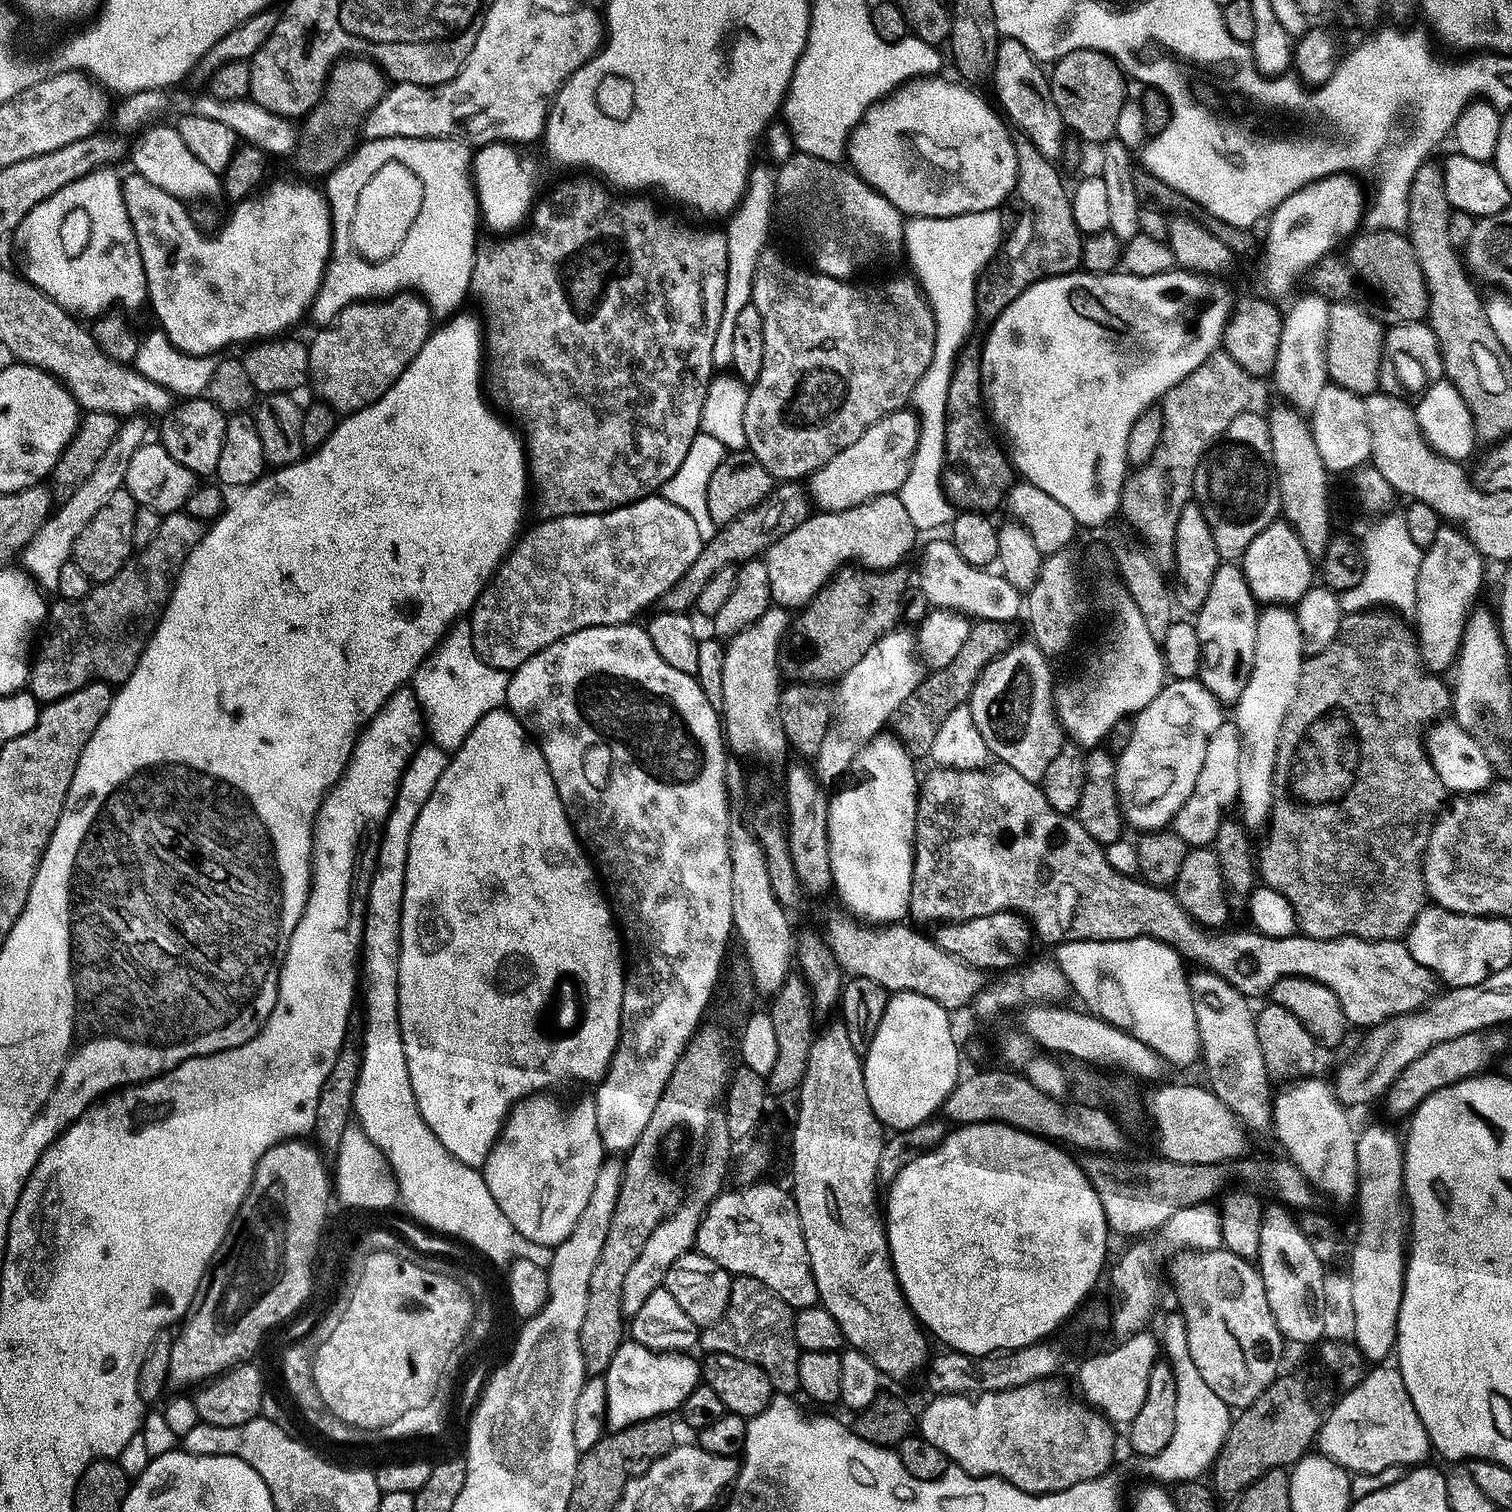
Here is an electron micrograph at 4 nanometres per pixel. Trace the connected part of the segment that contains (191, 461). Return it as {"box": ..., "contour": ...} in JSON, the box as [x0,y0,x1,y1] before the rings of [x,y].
{"box":[159,399,229,477],"contour":[[[185,399],[163,417],[164,425],[160,428],[159,443],[182,466],[188,467],[201,477],[215,477],[218,461],[222,458],[222,446],[226,443],[228,417],[229,413],[224,412],[212,399]]]}

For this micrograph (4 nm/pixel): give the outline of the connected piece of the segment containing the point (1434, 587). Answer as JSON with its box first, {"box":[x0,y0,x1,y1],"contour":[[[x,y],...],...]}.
{"box":[1414,526,1486,674],"contour":[[[1442,526],[1434,544],[1424,552],[1424,561],[1418,574],[1414,628],[1418,633],[1420,656],[1428,672],[1444,674],[1448,667],[1451,669],[1457,663],[1473,607],[1472,599],[1484,584],[1484,566],[1486,564],[1479,550],[1456,526]]]}

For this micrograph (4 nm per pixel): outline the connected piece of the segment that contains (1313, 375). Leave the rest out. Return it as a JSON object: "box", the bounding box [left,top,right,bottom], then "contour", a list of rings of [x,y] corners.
{"box":[1272,294,1331,414],"contour":[[[1317,294],[1302,297],[1283,319],[1281,344],[1272,373],[1279,394],[1294,410],[1311,414],[1319,401],[1328,378],[1328,334],[1331,303]]]}

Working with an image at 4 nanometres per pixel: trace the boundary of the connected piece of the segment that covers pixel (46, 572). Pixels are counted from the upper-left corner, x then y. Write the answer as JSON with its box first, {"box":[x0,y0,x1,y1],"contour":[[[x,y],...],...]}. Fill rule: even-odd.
{"box":[23,418,149,589],"contour":[[[132,418],[121,427],[114,446],[110,446],[110,450],[106,450],[106,458],[102,458],[102,462],[98,462],[94,474],[90,478],[86,478],[86,482],[81,484],[73,496],[67,497],[63,501],[64,505],[61,508],[59,505],[53,511],[48,521],[40,527],[40,533],[34,537],[24,551],[23,567],[43,589],[56,589],[62,567],[73,559],[78,538],[82,538],[82,530],[86,530],[86,526],[90,526],[90,522],[94,522],[98,510],[102,510],[102,506],[106,506],[106,502],[110,502],[110,498],[114,498],[114,494],[125,487],[127,471],[130,469],[130,462],[133,461],[134,454],[137,454],[141,447],[149,443],[147,422],[149,423],[144,418]]]}

